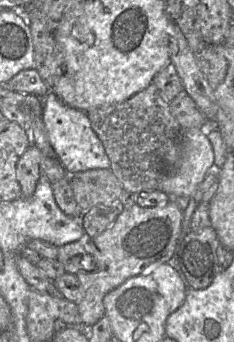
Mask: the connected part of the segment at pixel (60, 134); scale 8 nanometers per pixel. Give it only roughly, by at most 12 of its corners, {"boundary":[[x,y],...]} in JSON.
{"boundary":[[44,98],[43,122],[68,174],[109,169],[86,112]]}

